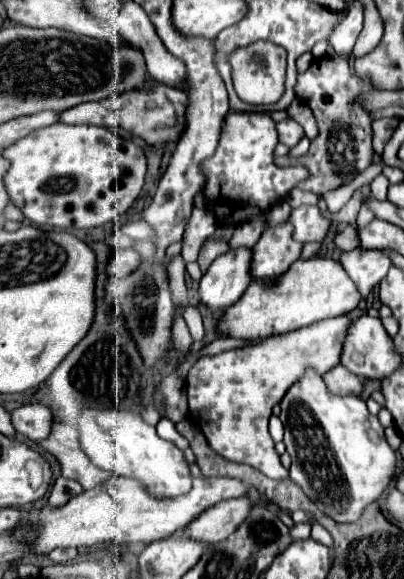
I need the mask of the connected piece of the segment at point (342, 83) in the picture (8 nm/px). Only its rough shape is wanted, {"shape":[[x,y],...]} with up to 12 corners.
{"shape":[[355,56],[315,59],[295,93],[319,135],[301,157],[317,195],[373,163],[373,117],[357,97],[375,87]]}

